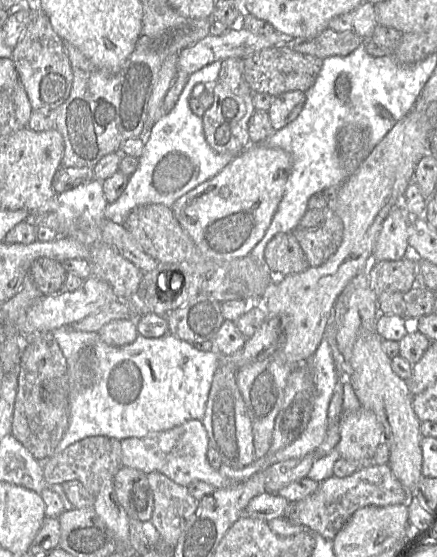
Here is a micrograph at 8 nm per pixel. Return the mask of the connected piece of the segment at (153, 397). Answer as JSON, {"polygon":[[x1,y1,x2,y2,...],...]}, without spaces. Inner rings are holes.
{"polygon":[[71,326,52,331,67,361,68,377,73,388,69,394,68,428,54,450,58,454,73,443,91,436,106,436,119,441,130,437,147,435,172,429,189,420,204,417,209,391,216,371,219,353,200,351,192,343,167,333,158,338,146,338,138,334,136,339,121,347,106,344,98,332,83,332],[85,349,93,351,91,365,93,378,86,384,86,375,81,367,81,353]]}

